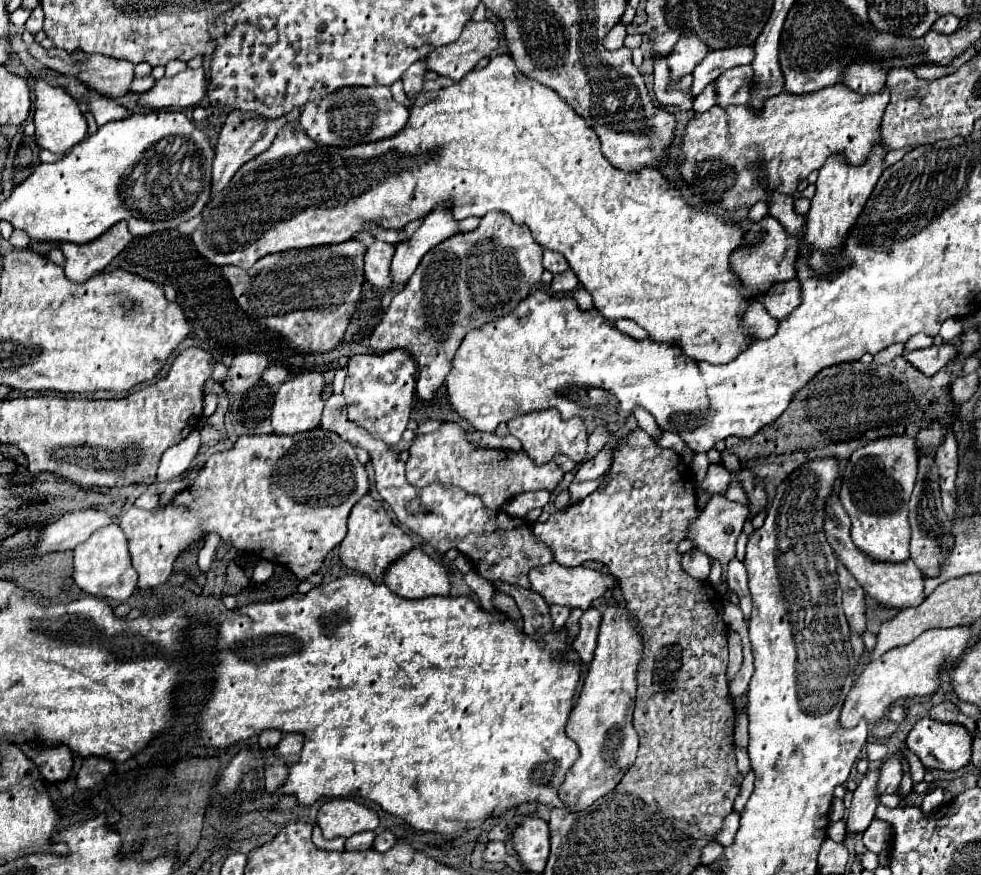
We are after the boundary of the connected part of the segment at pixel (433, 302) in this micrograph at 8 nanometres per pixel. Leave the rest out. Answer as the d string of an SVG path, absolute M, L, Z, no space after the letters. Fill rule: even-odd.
M489 212L481 218L477 230L459 232L441 244L437 244L431 252L427 252L417 266L415 274L409 278L407 286L391 300L391 306L383 320L371 334L371 348L375 352L387 350L405 350L413 362L417 364L417 398L429 406L435 398L439 388L443 386L447 374L451 372L451 360L465 338L467 332L477 330L489 322L495 322L501 316L513 312L519 302L527 298L531 286L541 280L543 264L541 264L543 248L533 240L527 226L519 226L507 216L505 212Z

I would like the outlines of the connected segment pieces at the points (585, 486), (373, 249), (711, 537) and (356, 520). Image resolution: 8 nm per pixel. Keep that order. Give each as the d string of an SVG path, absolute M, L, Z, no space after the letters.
M601 478L591 480L591 482L573 482L569 486L569 496L571 496L571 504L579 504L579 500L583 500L587 494L591 494L597 486L599 486Z
M373 242L365 252L365 278L377 286L379 290L385 290L389 286L389 264L395 254L395 246L387 242Z
M715 494L707 502L707 506L699 512L699 516L695 520L691 520L691 524L687 524L687 540L691 542L693 550L709 554L711 558L717 558L723 570L723 580L727 578L727 564L735 558L735 542L737 542L737 536L743 528L747 514L749 514L747 506L727 500L725 494Z
M371 494L363 496L355 504L355 508L349 514L347 526L349 526L349 532L347 532L345 540L339 544L339 558L341 558L343 566L369 576L377 584L383 582L385 568L413 548L413 540L399 526L395 526L391 522L385 508L377 500L373 500Z

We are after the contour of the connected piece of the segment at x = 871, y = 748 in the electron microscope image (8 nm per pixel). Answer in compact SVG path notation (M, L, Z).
M867 742L865 744L865 754L867 754L870 761L882 761L887 758L887 746L877 746L877 744L871 744Z

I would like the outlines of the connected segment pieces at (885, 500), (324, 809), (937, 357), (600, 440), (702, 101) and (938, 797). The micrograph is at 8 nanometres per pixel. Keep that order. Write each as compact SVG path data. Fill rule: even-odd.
M887 436L857 448L841 478L839 500L851 518L853 544L877 562L901 564L909 560L907 500L917 478L917 448L909 436Z
M335 798L321 804L317 822L323 830L323 836L331 840L335 836L349 838L357 832L375 830L379 826L379 816L373 808L357 800Z
M935 342L929 348L923 350L913 350L905 356L907 362L911 362L917 370L921 370L925 376L933 376L937 374L943 366L947 366L953 358L957 358L959 348L955 344L947 344L947 342Z
M603 424L603 426L597 426L593 432L591 432L591 436L589 436L589 446L587 446L587 456L585 456L585 460L589 460L589 458L593 458L603 446L605 446L605 442L607 442L607 436L609 436L609 432L607 432L607 426Z
M707 84L705 92L695 98L693 110L695 110L695 112L705 112L705 110L709 110L713 104L715 104L715 84Z
M937 788L937 790L933 790L933 792L927 792L927 794L925 794L923 804L921 804L921 810L923 810L925 814L931 814L933 810L939 810L939 808L941 808L941 804L943 804L943 790L941 790L941 788Z

